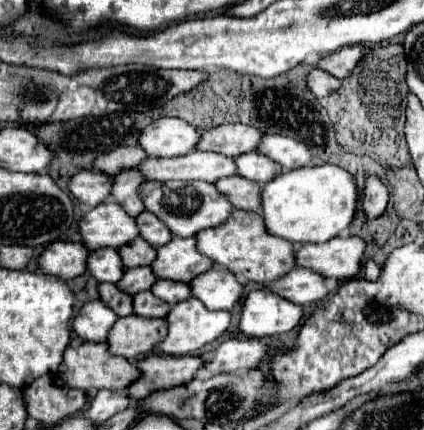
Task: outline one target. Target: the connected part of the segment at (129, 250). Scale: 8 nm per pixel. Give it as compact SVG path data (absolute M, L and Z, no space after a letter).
M137 238L131 244L121 246L119 254L125 268L137 268L137 266L149 266L155 260L157 250L151 244L147 244L143 238Z

